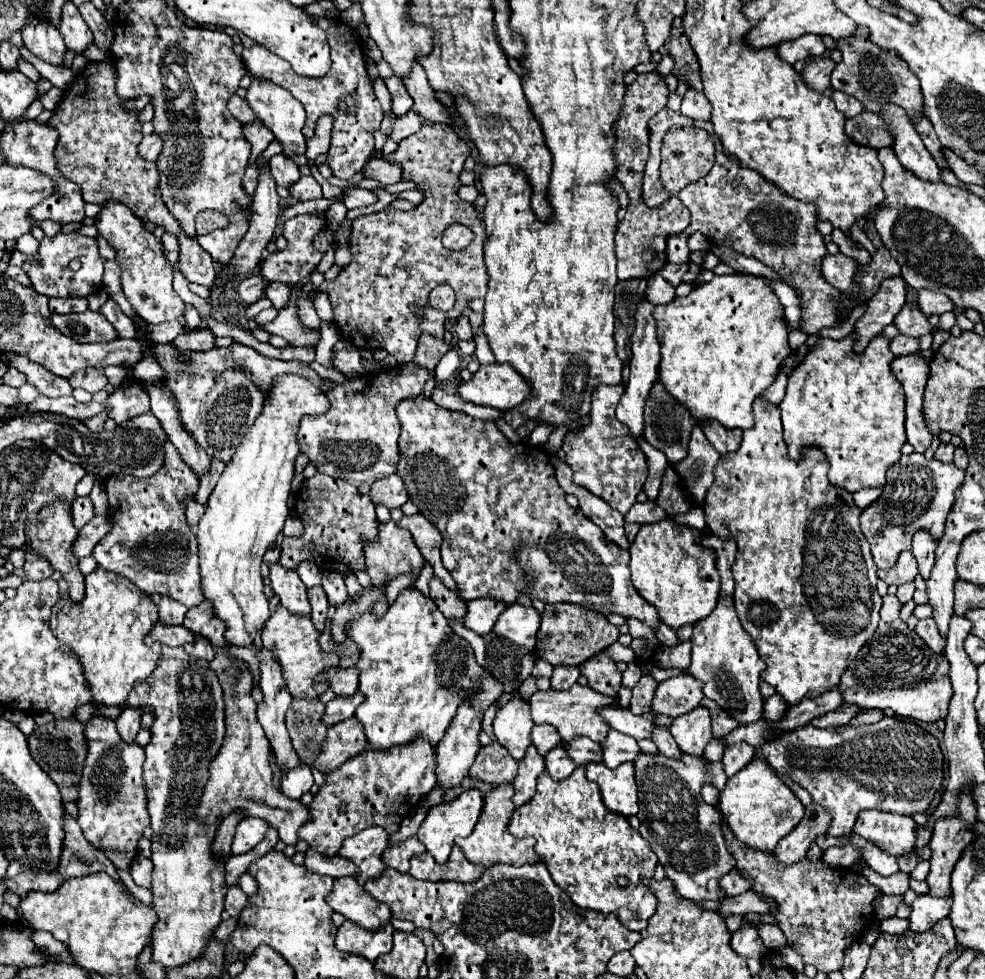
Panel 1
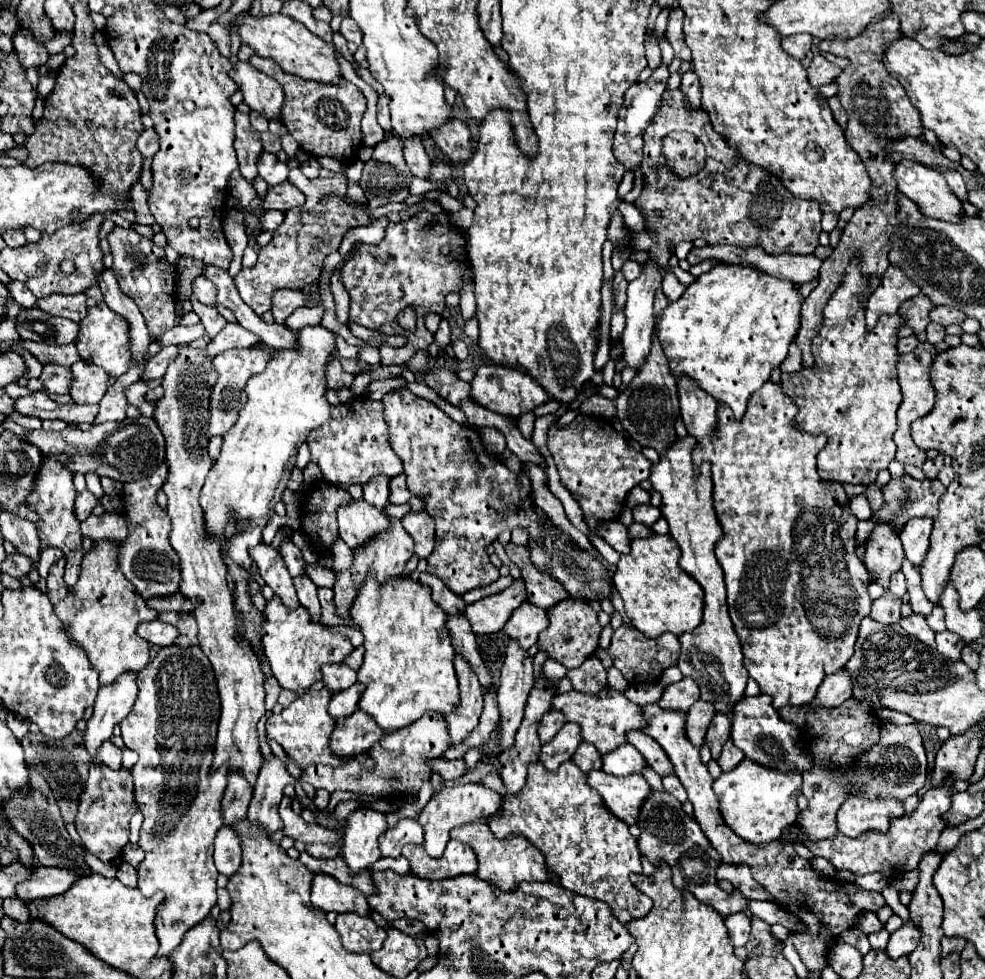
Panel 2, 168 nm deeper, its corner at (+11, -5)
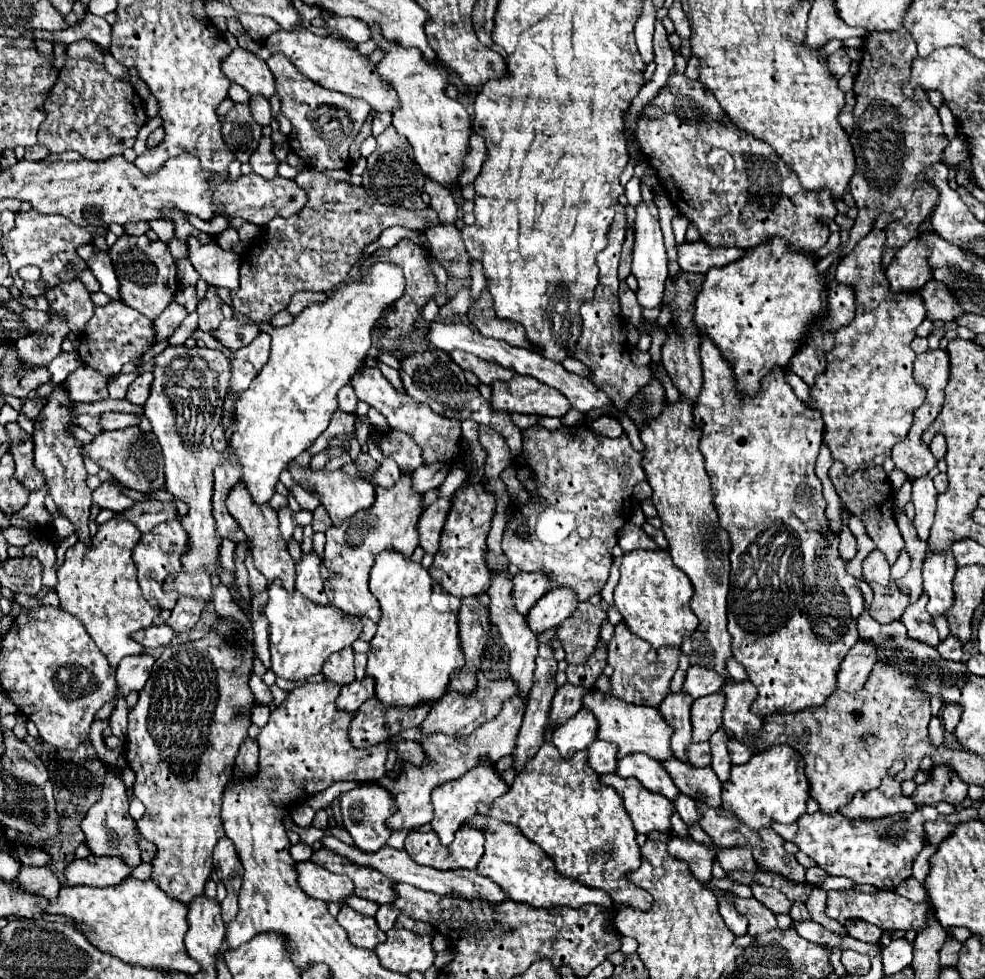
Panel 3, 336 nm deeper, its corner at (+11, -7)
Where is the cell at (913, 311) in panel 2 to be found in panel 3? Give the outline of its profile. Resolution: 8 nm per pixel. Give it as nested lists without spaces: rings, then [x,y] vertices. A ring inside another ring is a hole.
[[[937,281],[925,283],[925,287],[919,291],[925,309],[927,309],[927,319],[937,323],[937,321],[953,321],[963,309],[957,309],[957,303],[953,301],[953,295],[945,289],[945,285],[937,285]]]

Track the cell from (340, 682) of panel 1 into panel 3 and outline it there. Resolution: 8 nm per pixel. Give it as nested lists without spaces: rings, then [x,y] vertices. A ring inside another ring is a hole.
[[[343,649],[341,653],[335,653],[325,661],[323,665],[323,675],[325,679],[337,683],[337,685],[349,685],[355,681],[353,673],[353,649]]]

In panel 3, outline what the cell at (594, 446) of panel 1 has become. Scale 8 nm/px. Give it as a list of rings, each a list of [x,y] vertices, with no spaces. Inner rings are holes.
[[[537,423],[537,425],[533,425],[531,429],[525,429],[525,431],[523,431],[523,437],[525,437],[525,453],[515,459],[515,465],[517,465],[517,477],[525,483],[525,487],[529,489],[529,495],[531,495],[531,501],[529,501],[527,505],[521,505],[521,507],[519,507],[519,513],[521,513],[525,525],[527,525],[527,523],[531,525],[531,535],[529,535],[529,537],[521,537],[521,535],[517,533],[519,527],[511,527],[511,523],[509,523],[507,529],[505,529],[505,535],[503,535],[503,553],[505,553],[505,557],[509,559],[509,563],[513,563],[519,571],[527,571],[527,573],[535,573],[535,571],[537,571],[537,573],[543,573],[543,575],[549,579],[551,589],[571,587],[571,589],[575,591],[575,595],[577,595],[579,601],[587,601],[587,599],[591,599],[595,593],[599,593],[599,591],[603,589],[603,585],[605,585],[605,581],[607,581],[607,577],[609,577],[609,567],[611,567],[611,563],[613,563],[611,549],[617,545],[617,529],[621,529],[621,525],[625,525],[625,503],[631,499],[633,487],[635,487],[639,481],[645,481],[645,471],[643,471],[643,467],[641,467],[643,455],[637,453],[637,451],[631,447],[627,435],[621,435],[619,439],[611,439],[611,437],[605,437],[605,435],[595,435],[593,429],[591,429],[589,425],[585,425],[585,423],[583,423],[583,425],[573,425],[573,427],[561,425],[559,431],[549,431],[549,429],[545,429],[543,425]],[[529,471],[533,471],[533,473],[537,475],[537,481],[529,479]]]

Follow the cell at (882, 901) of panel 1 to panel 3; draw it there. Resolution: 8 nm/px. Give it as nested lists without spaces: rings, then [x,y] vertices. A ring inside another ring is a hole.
[[[847,921],[845,929],[853,939],[859,939],[865,943],[879,943],[879,939],[883,935],[881,929],[877,929],[875,925],[871,925],[867,921]]]

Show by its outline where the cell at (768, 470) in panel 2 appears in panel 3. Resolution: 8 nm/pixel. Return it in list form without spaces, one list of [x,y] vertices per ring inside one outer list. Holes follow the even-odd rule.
[[[701,341],[701,363],[703,363],[703,387],[701,387],[701,397],[697,401],[695,407],[695,415],[697,421],[701,421],[701,453],[705,457],[705,467],[711,479],[711,489],[713,489],[713,503],[715,503],[715,511],[719,517],[719,527],[725,529],[729,533],[731,539],[731,553],[729,553],[729,561],[731,561],[731,575],[729,575],[729,611],[727,611],[727,619],[729,619],[729,633],[733,637],[733,657],[737,663],[741,663],[749,675],[749,681],[757,687],[759,697],[755,699],[753,705],[753,713],[757,715],[773,715],[773,713],[797,713],[801,709],[807,707],[815,707],[815,705],[823,705],[825,699],[835,691],[835,675],[839,669],[841,659],[849,653],[849,649],[859,641],[857,637],[857,619],[861,613],[865,613],[865,599],[863,593],[859,591],[859,579],[853,577],[851,573],[847,573],[847,565],[849,561],[841,559],[839,555],[839,547],[835,547],[835,543],[831,545],[829,537],[839,537],[837,533],[831,531],[827,517],[825,517],[825,509],[827,509],[827,501],[823,497],[823,487],[821,481],[815,475],[815,461],[821,449],[821,441],[823,441],[823,421],[821,415],[813,409],[809,409],[803,401],[799,401],[793,393],[793,389],[787,385],[785,381],[785,371],[783,369],[775,369],[773,373],[769,373],[769,377],[761,379],[761,389],[757,393],[757,397],[753,401],[741,401],[741,397],[737,397],[737,393],[733,393],[733,373],[729,373],[729,365],[725,365],[725,359],[717,353],[717,349],[713,349],[713,345],[709,345],[709,341]],[[797,541],[797,543],[795,543]],[[805,599],[811,599],[811,603],[807,605]]]

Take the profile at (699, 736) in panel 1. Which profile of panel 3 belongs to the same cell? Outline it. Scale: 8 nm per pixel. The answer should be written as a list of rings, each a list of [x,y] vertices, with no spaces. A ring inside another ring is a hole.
[[[721,691],[693,701],[693,707],[691,707],[693,743],[707,741],[721,727],[723,703],[725,703],[725,695]]]

